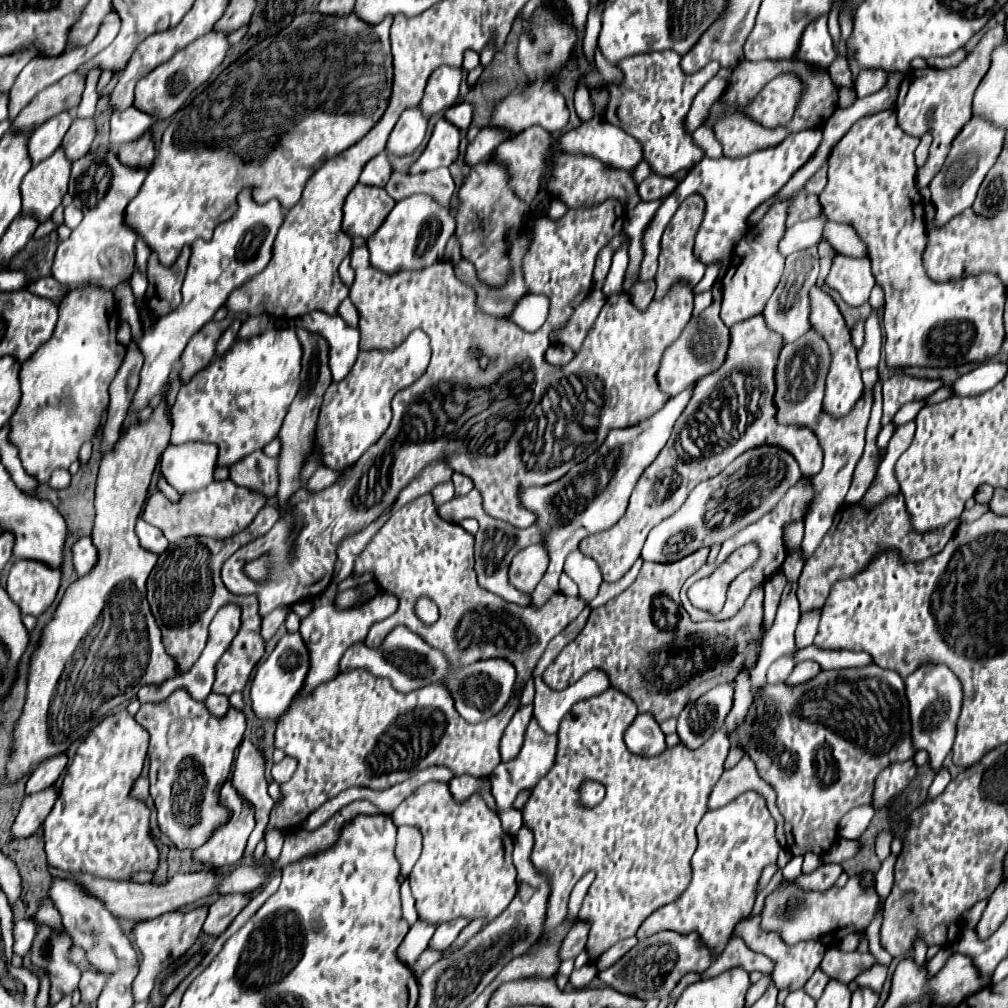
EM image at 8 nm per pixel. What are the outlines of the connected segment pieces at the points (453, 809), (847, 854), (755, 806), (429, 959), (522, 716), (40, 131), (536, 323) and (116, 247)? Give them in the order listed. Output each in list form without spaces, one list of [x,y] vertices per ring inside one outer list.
[[[429,781],[413,791],[393,813],[395,825],[419,827],[423,835],[423,853],[409,873],[419,919],[445,923],[457,917],[495,919],[517,893],[515,867],[511,863],[513,837],[505,835],[497,813],[493,813],[481,795],[465,801],[453,799],[449,785]]]
[[[837,839],[833,847],[823,855],[825,863],[841,863],[845,859],[851,859],[859,853],[859,843],[857,841],[847,841],[847,839]]]
[[[753,791],[739,795],[721,809],[709,811],[697,827],[697,837],[699,847],[695,851],[689,887],[679,899],[651,913],[637,931],[637,939],[645,939],[665,929],[675,933],[695,931],[705,947],[711,949],[711,957],[717,959],[729,943],[735,925],[751,913],[761,871],[777,861],[781,847],[777,845],[775,821],[769,815],[765,799]]]
[[[425,949],[425,953],[421,953],[421,957],[417,959],[417,963],[413,965],[413,971],[415,971],[415,975],[421,975],[427,967],[431,967],[435,961],[439,961],[443,957],[443,953],[441,951],[437,951],[437,949]]]
[[[525,705],[525,707],[519,707],[517,713],[513,715],[513,719],[509,721],[509,725],[505,727],[503,731],[503,737],[501,737],[501,759],[503,761],[509,761],[517,755],[517,751],[521,749],[523,745],[523,735],[525,735],[525,727],[529,725],[531,717],[533,717],[533,707],[531,705]]]
[[[63,111],[33,129],[33,137],[29,139],[29,155],[33,165],[49,157],[61,145],[71,123],[73,123],[73,115],[69,111]]]
[[[527,295],[517,303],[509,319],[517,323],[521,329],[533,333],[545,323],[547,313],[549,313],[549,299],[545,295]]]
[[[101,145],[95,151],[89,151],[85,157],[77,159],[73,163],[71,169],[71,179],[69,179],[69,193],[73,193],[73,201],[77,205],[77,209],[83,211],[83,221],[77,229],[73,229],[71,237],[67,241],[61,241],[55,253],[55,263],[53,263],[53,277],[61,283],[67,285],[85,285],[87,281],[95,279],[99,281],[105,289],[115,287],[121,281],[127,281],[133,273],[135,267],[135,253],[133,253],[133,245],[137,239],[137,233],[125,225],[125,207],[129,205],[129,201],[137,195],[139,187],[143,185],[147,177],[147,169],[133,169],[133,167],[125,167],[119,159],[117,153],[111,145]]]

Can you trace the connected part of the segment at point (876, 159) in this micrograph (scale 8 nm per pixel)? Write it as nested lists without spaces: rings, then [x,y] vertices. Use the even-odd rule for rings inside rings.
[[[887,109],[887,111],[881,111],[881,113],[875,113],[875,115],[869,115],[869,117],[861,117],[861,121],[857,121],[849,131],[847,135],[835,145],[831,157],[829,157],[829,181],[823,189],[823,193],[819,195],[819,201],[823,205],[823,213],[827,215],[829,221],[837,221],[837,223],[845,223],[845,225],[851,225],[857,235],[865,241],[867,245],[867,255],[871,259],[871,267],[873,267],[873,277],[877,281],[877,285],[883,287],[885,291],[885,315],[883,315],[883,327],[885,327],[885,355],[887,355],[887,365],[889,367],[957,367],[957,365],[963,365],[963,363],[971,363],[971,361],[985,361],[993,355],[999,353],[1001,345],[1003,345],[1003,335],[1005,335],[1005,329],[1003,329],[1003,305],[1005,305],[1005,285],[1001,285],[1001,279],[993,273],[981,273],[977,277],[965,277],[961,281],[945,281],[945,283],[939,283],[939,281],[933,281],[929,279],[929,275],[925,273],[925,267],[923,267],[923,251],[925,251],[925,245],[927,245],[927,227],[925,227],[925,207],[923,207],[923,199],[915,187],[915,171],[917,171],[917,165],[915,165],[915,157],[913,157],[913,151],[917,149],[919,145],[919,139],[917,137],[911,137],[907,135],[899,125],[897,125],[897,115],[895,115],[895,109]],[[933,329],[941,329],[941,335],[935,337]]]

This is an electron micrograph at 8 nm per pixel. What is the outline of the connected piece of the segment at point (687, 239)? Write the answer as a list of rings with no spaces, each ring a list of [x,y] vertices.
[[[691,195],[687,197],[679,211],[673,215],[673,219],[669,221],[665,233],[663,233],[663,241],[661,241],[661,255],[659,255],[659,269],[655,275],[655,283],[657,283],[657,293],[655,297],[665,297],[669,287],[675,281],[689,281],[689,285],[697,285],[705,273],[705,263],[697,261],[697,257],[693,255],[693,241],[697,235],[697,229],[703,221],[703,213],[705,213],[705,203],[699,195]]]

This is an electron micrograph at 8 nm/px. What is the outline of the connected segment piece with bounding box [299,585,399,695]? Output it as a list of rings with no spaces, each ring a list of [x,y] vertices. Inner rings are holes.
[[[335,585],[327,587],[319,597],[313,599],[313,611],[305,619],[301,619],[299,633],[301,633],[301,637],[307,643],[309,653],[311,653],[311,671],[305,679],[305,687],[303,687],[301,695],[307,695],[317,685],[333,679],[339,673],[339,659],[343,657],[343,653],[353,643],[365,641],[365,633],[369,631],[369,625],[385,619],[387,615],[393,615],[399,603],[395,595],[379,592],[365,605],[351,607],[351,609],[337,609],[335,607],[335,595],[337,595],[337,587]]]

